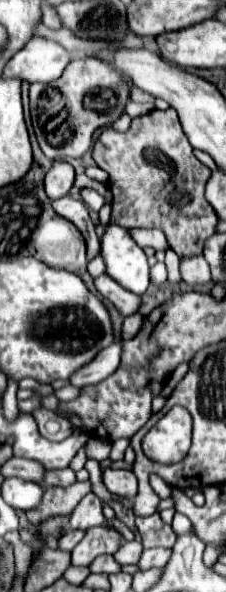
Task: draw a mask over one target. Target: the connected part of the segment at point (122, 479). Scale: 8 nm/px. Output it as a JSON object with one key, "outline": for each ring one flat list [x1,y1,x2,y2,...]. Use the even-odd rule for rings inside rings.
{"outline":[[105,468,103,470,103,484,107,490,115,496,123,498,133,498,137,490,137,478,131,470,115,470,115,468]]}

